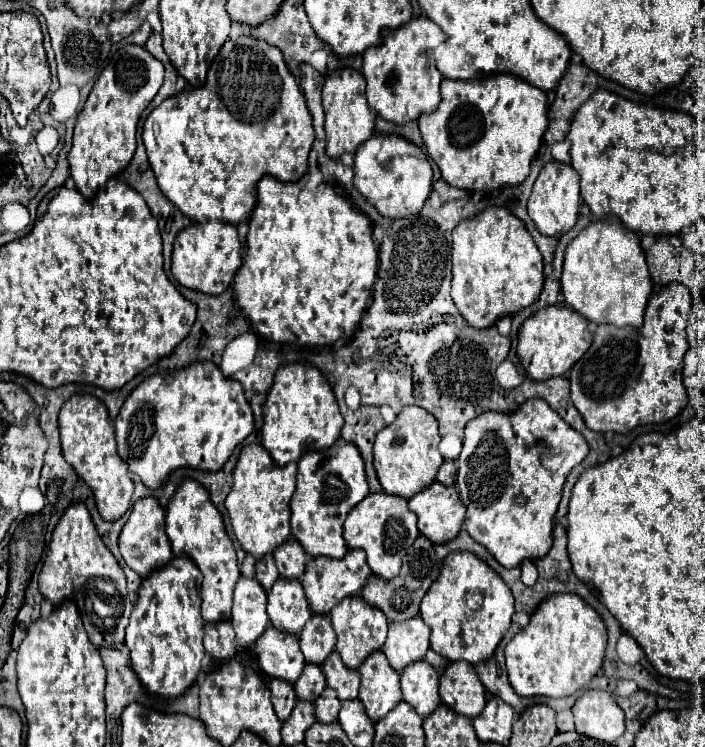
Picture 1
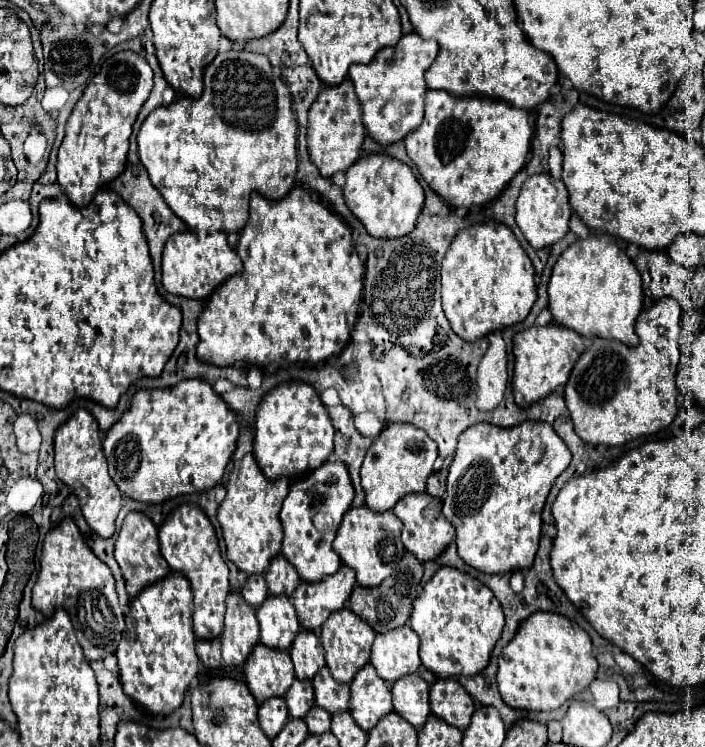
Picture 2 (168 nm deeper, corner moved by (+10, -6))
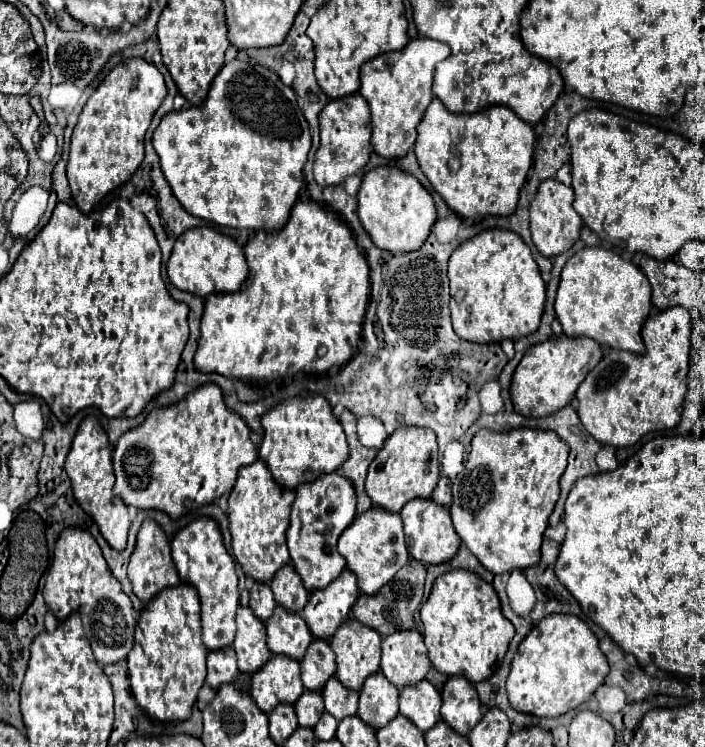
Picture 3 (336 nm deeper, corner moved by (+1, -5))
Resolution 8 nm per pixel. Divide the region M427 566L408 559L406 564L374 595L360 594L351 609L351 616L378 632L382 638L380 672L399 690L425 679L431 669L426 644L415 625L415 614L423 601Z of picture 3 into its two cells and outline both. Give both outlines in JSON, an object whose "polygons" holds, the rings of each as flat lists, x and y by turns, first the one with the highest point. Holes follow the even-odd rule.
{"polygons":[[[413,558,408,559,394,577,391,577,391,581,387,581,386,585,374,595,360,594,351,609,351,616,374,629,381,638,387,637,391,633,416,628,415,614,423,604,422,597,426,574,427,566]],[[417,628,382,638,379,670,399,690,423,681,430,669,426,644]]]}

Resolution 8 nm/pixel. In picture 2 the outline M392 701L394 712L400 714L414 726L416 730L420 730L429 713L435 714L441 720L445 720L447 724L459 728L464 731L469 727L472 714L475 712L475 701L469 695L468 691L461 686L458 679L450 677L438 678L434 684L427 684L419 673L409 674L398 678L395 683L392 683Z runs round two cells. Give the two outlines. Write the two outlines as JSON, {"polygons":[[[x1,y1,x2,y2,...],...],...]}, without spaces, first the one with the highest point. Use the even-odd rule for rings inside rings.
{"polygons":[[[419,673,398,678,391,685,394,712,403,716,419,731,429,713,432,713,430,685,419,676]],[[438,678,434,684,430,684,432,714,454,728,464,731,469,727,470,719,475,712,475,703,458,679]]]}

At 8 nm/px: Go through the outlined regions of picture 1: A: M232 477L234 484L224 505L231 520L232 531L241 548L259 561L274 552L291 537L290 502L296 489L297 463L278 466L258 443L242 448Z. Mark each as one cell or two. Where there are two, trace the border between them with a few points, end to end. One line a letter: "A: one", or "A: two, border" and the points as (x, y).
A: one

